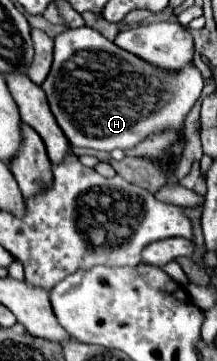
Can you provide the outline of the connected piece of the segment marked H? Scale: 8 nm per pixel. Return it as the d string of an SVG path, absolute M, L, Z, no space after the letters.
M87 25L55 37L53 67L43 81L51 111L73 147L97 151L133 149L141 139L161 131L177 131L201 95L201 71L189 63L181 71L165 71L117 47Z

